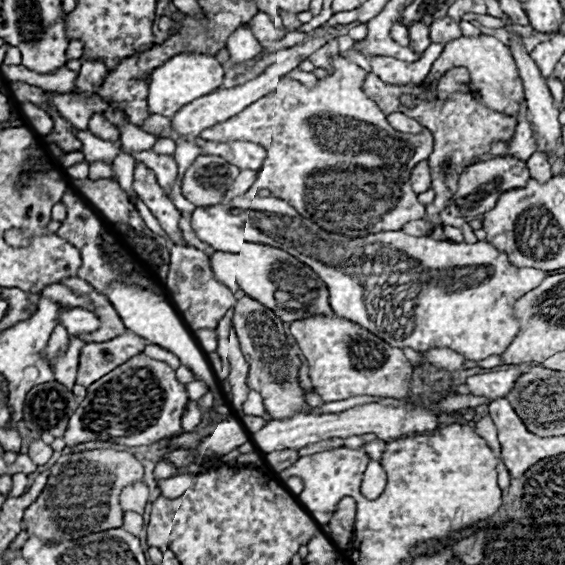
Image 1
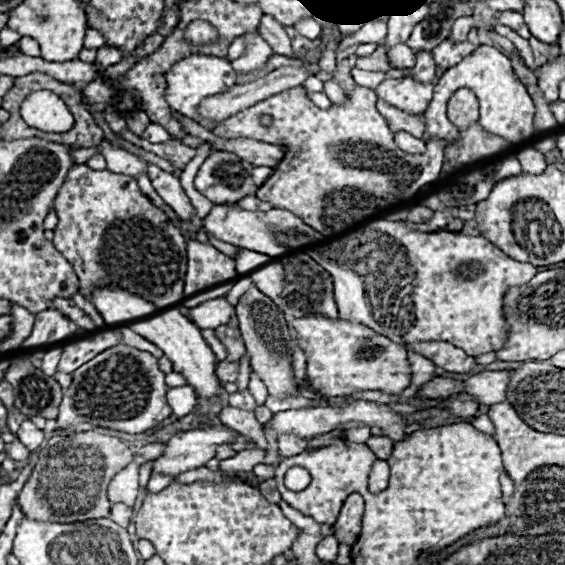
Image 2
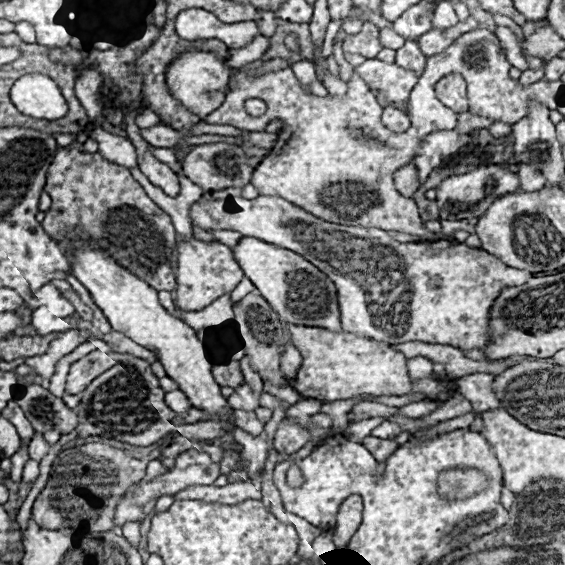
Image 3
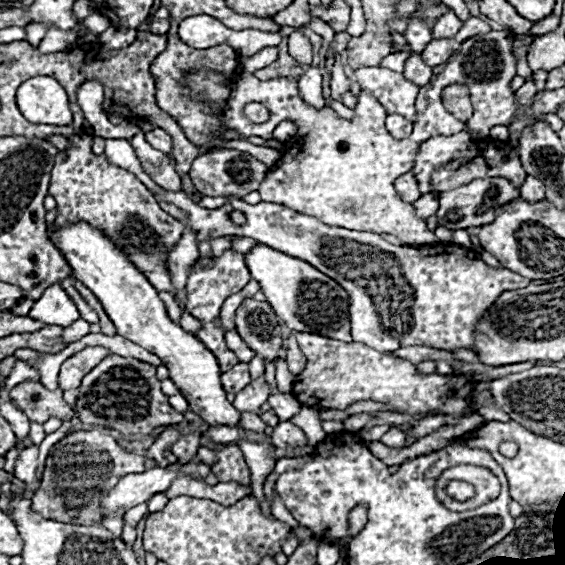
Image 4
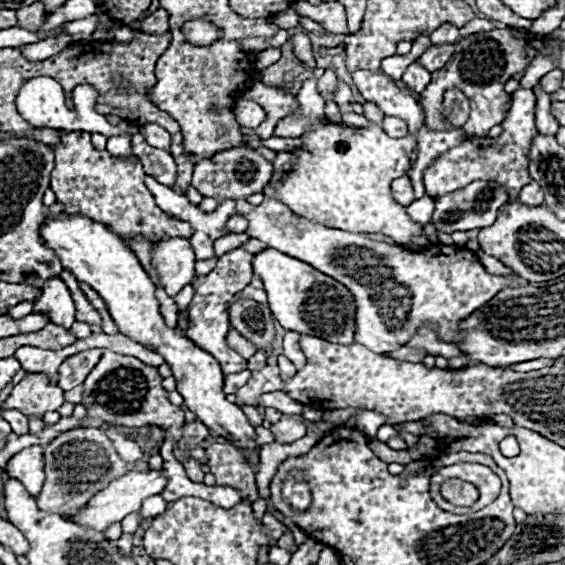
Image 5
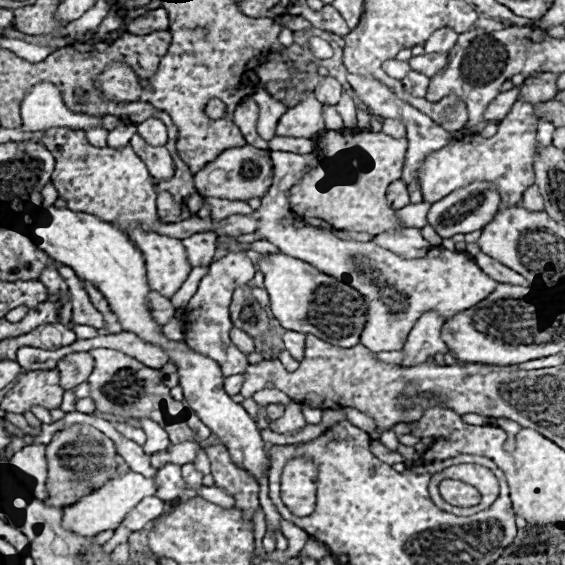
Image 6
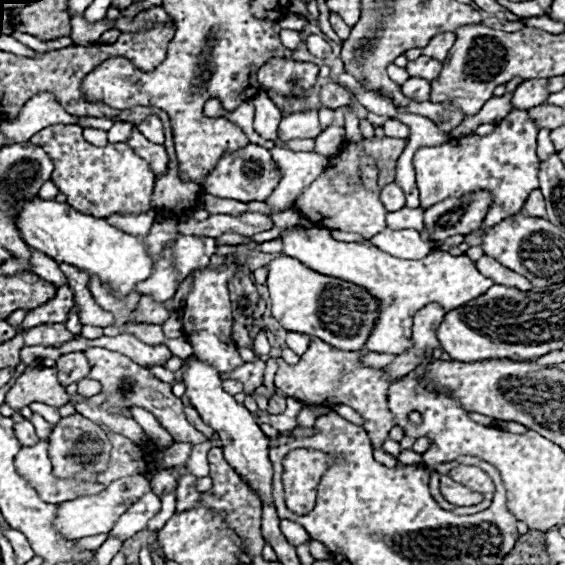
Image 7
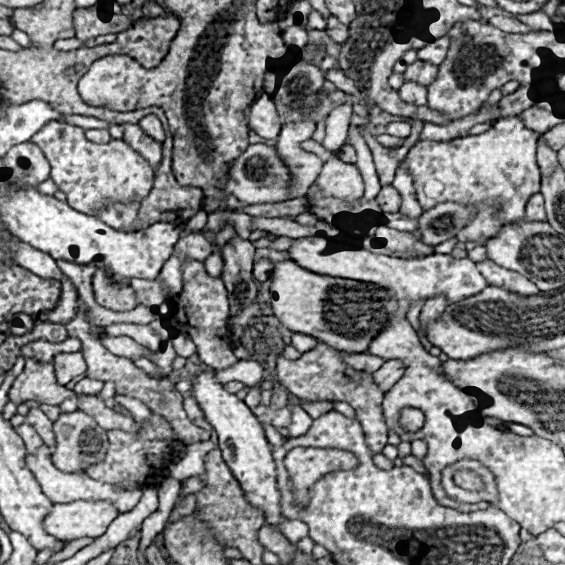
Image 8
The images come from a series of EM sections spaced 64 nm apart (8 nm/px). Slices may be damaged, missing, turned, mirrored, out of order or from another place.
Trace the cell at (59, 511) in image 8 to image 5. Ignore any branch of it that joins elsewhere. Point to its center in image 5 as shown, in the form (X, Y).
(125, 495)

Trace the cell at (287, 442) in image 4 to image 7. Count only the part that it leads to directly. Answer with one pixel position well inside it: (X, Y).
(288, 421)

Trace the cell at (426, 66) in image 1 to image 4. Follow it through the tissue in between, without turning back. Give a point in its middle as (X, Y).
(391, 89)

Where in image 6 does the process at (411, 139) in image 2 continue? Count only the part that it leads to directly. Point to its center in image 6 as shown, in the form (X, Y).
(393, 128)

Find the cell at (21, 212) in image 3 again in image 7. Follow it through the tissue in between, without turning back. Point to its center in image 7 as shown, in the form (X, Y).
(17, 172)

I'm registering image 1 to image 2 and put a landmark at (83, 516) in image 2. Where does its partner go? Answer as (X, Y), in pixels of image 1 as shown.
(93, 527)

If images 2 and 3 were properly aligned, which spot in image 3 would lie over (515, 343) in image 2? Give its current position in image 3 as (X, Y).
(512, 342)

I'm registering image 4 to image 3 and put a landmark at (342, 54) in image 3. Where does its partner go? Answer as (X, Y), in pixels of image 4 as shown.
(347, 59)

